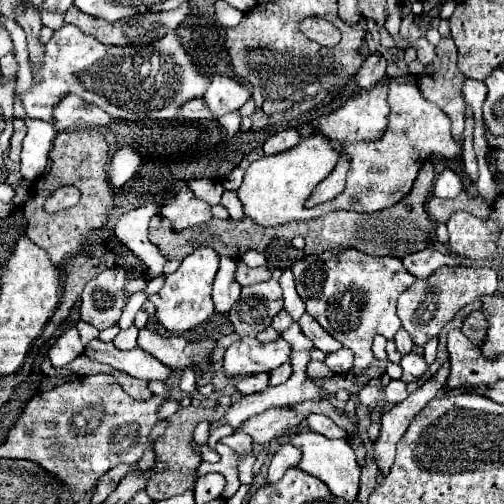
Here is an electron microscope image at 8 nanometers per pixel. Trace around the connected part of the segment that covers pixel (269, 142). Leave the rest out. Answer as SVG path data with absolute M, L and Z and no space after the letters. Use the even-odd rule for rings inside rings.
M290 128L290 130L284 130L284 132L278 132L278 134L270 136L265 141L263 150L266 155L276 155L294 148L298 142L300 142L298 132L294 128Z

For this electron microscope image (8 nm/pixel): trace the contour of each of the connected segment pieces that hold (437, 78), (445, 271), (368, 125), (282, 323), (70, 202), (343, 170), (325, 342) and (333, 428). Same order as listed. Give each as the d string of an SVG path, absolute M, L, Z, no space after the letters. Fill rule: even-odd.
M442 38L440 44L436 46L436 60L432 60L424 68L424 72L418 76L418 86L420 86L422 96L426 100L434 102L452 120L452 138L458 144L464 142L464 120L466 120L464 108L466 108L466 104L460 96L460 88L462 88L464 80L466 80L466 76L462 76L458 66L456 66L456 46L454 46L454 42L450 38Z
M444 266L428 280L416 280L412 288L400 294L398 316L404 330L410 334L416 346L424 346L428 340L436 338L446 322L450 322L458 310L472 304L480 296L492 296L498 292L498 276L492 268L464 268L464 266Z
M376 84L372 90L350 98L342 108L338 108L336 112L322 116L318 120L320 132L324 136L328 136L330 140L336 140L336 142L346 142L346 140L348 142L372 142L372 140L382 138L382 134L388 126L388 114L390 114L386 96L388 96L388 86Z
M278 312L276 316L274 316L274 320L272 320L272 328L276 330L276 332L284 332L284 330L288 330L290 328L290 324L292 324L292 320L290 320L290 316L288 316L288 312Z
M66 186L66 188L60 188L58 190L58 202L54 204L56 212L62 212L62 210L68 210L76 204L76 200L80 198L80 194L72 188L72 186Z
M342 154L334 166L334 170L314 188L314 192L310 194L310 198L306 200L306 208L312 208L316 204L322 204L326 200L334 200L336 196L342 194L342 190L346 188L346 174L350 168L350 158L346 154Z
M304 314L298 324L300 324L302 332L314 342L314 346L316 346L318 350L330 354L330 352L336 352L336 350L342 348L342 344L340 344L338 340L334 340L310 314Z
M322 414L308 416L308 426L310 426L310 430L314 430L314 432L326 436L326 438L346 438L348 436L344 428L336 426L332 418L322 416Z

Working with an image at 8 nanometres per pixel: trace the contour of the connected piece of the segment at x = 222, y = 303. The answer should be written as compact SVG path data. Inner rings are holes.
M220 258L220 270L216 274L212 290L214 310L220 314L226 314L240 296L240 284L234 280L234 270L236 270L236 260Z

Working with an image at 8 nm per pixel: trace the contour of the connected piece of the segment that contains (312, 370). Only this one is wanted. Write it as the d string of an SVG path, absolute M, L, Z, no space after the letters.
M310 360L308 362L308 368L306 368L306 374L308 378L324 378L324 376L332 376L334 372L324 364L324 362L316 362L316 360Z

